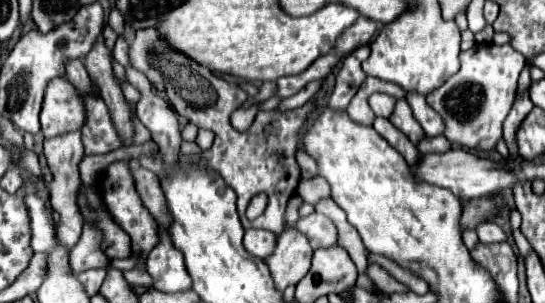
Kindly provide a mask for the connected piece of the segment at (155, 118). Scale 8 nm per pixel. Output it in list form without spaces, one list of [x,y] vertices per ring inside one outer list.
[[[126,67],[126,75],[130,85],[134,85],[142,93],[142,99],[136,105],[138,119],[150,129],[152,139],[160,145],[162,163],[174,165],[180,155],[180,143],[182,143],[178,115],[162,97],[152,93],[152,85],[142,71]]]

